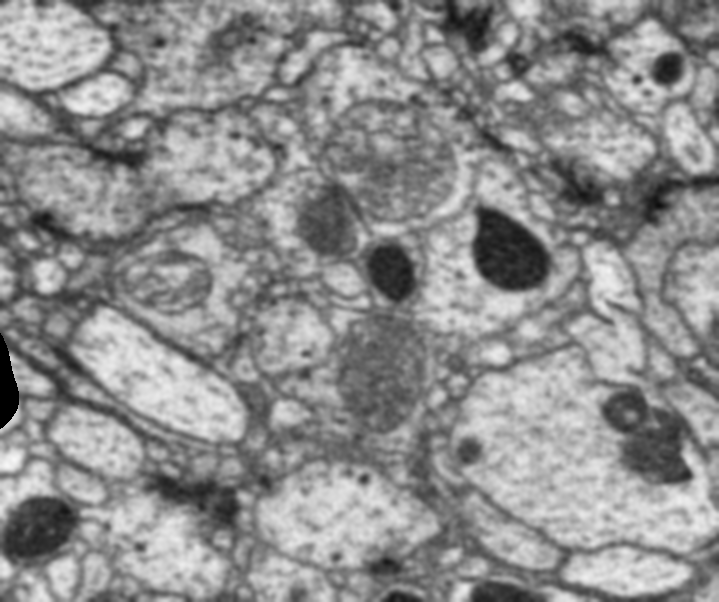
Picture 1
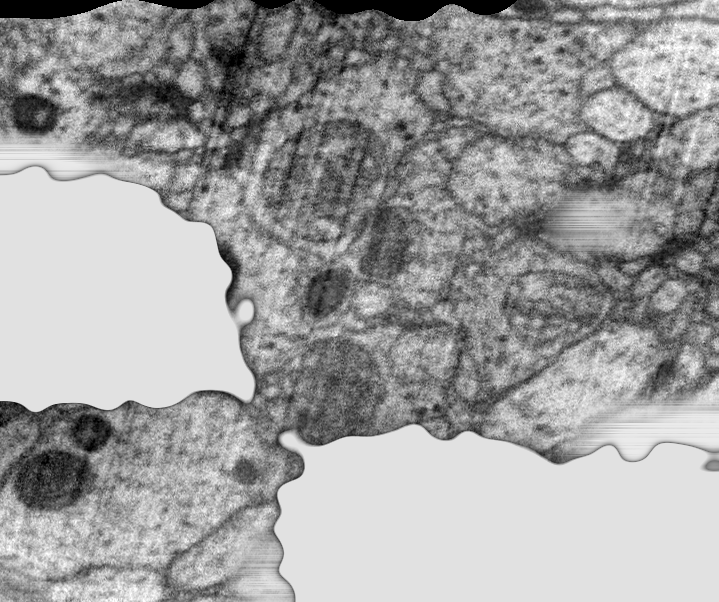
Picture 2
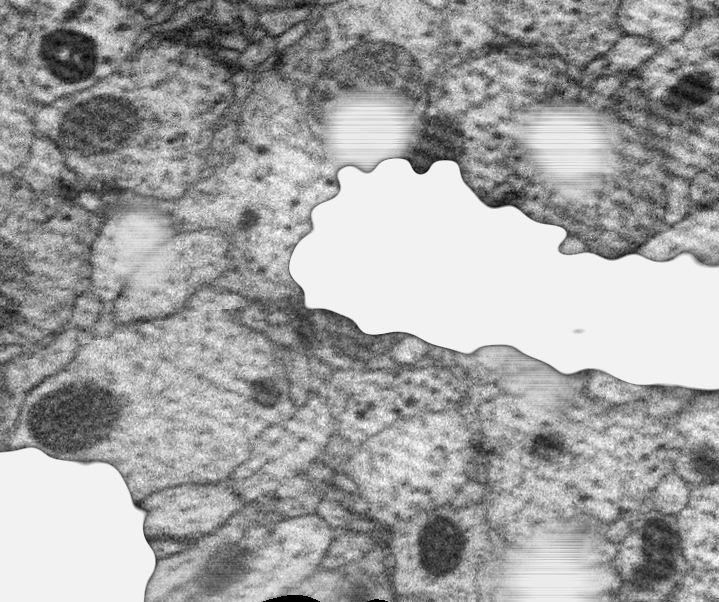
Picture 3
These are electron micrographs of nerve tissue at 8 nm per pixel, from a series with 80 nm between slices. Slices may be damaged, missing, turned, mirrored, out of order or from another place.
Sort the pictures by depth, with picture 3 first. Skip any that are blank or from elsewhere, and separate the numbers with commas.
3, 2, 1

